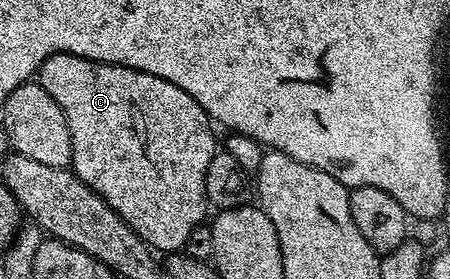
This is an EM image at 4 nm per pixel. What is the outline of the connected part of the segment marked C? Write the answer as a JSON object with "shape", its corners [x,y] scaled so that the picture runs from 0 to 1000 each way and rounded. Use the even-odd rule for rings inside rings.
{"shape":[[[129,186],[100,208],[100,222],[84,251],[82,294],[96,312],[100,337],[109,337],[109,351],[118,351],[118,366],[127,366],[127,380],[136,380],[136,394],[144,409],[162,523],[156,599],[167,627],[180,638],[180,652],[189,652],[213,695],[233,710],[233,724],[242,724],[242,738],[251,738],[251,753],[260,753],[260,767],[269,767],[278,799],[347,907],[389,910],[413,892],[424,832],[453,799],[451,771],[464,760],[456,695],[456,609],[464,609],[464,581],[478,563],[482,520],[478,520],[476,473],[480,462],[473,455],[473,434],[460,412],[460,398],[429,351],[420,351],[420,337],[411,337],[411,323],[402,323],[402,308],[384,308],[384,294],[367,294],[367,280],[349,280],[340,265],[322,265],[313,251],[280,244],[273,229],[227,229],[213,215],[180,208],[151,186]]]}

